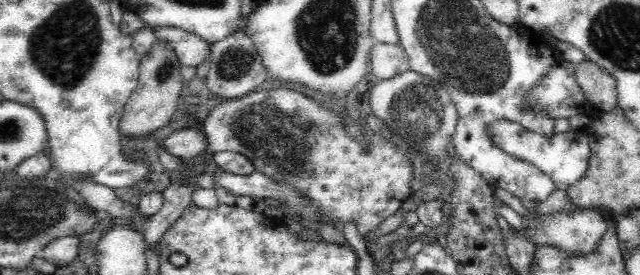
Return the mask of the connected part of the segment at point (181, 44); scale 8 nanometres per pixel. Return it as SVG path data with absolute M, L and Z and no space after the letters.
M151 26L157 41L165 42L177 55L181 66L199 66L209 52L210 43L196 34L174 28L174 26Z

